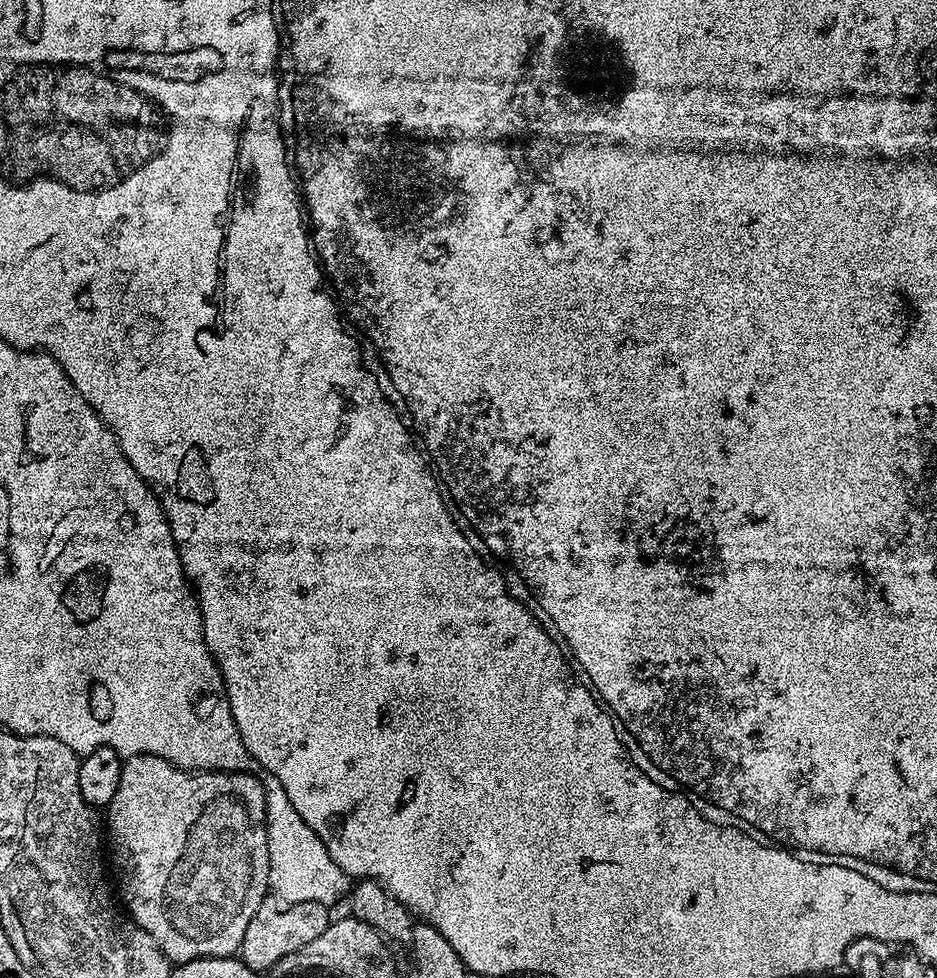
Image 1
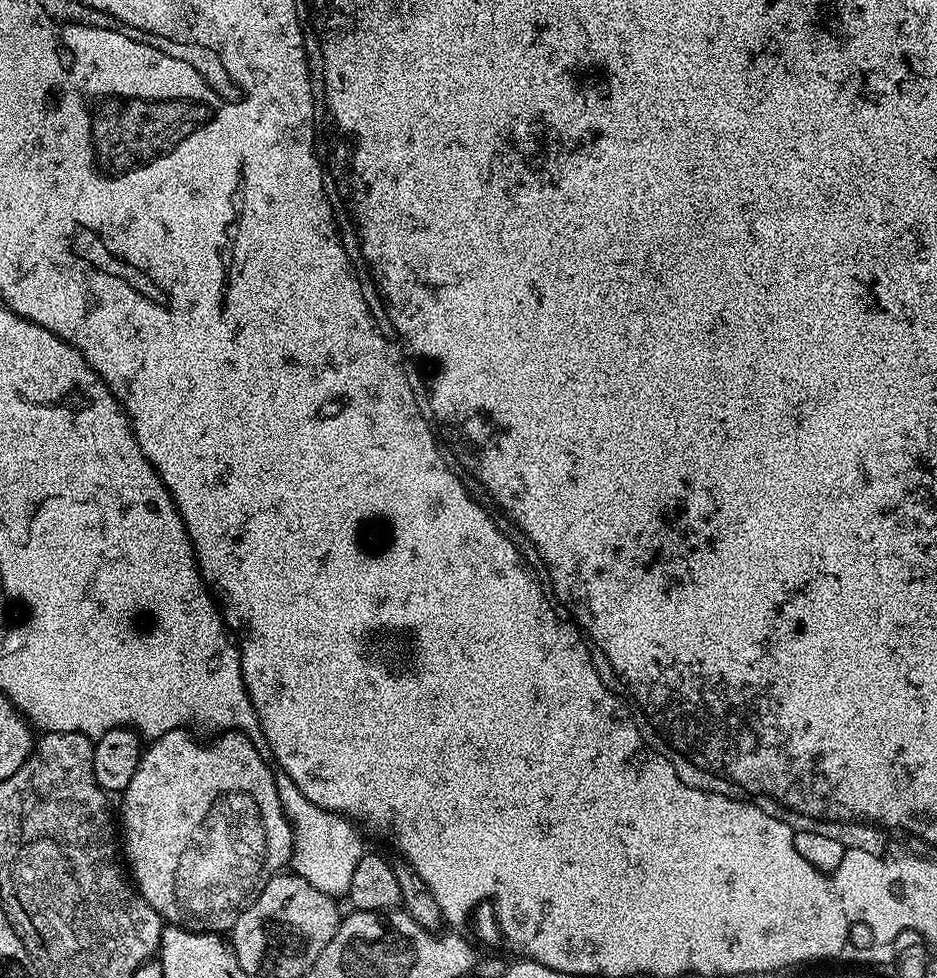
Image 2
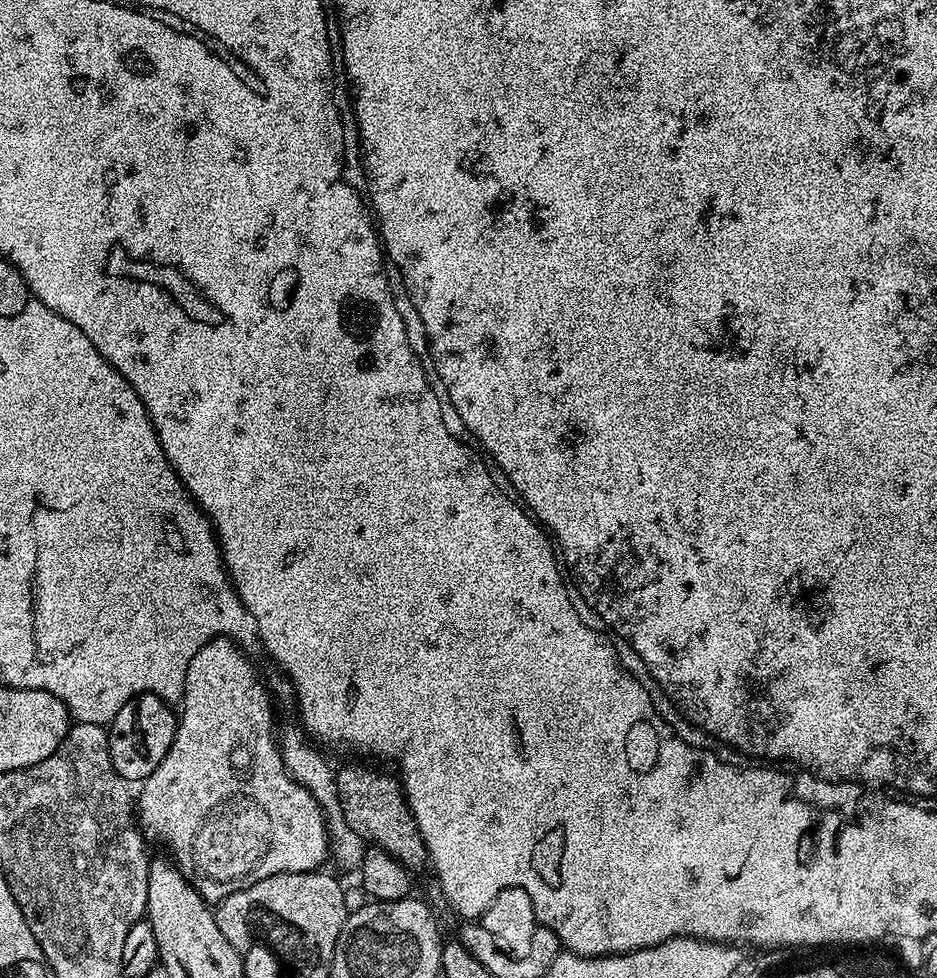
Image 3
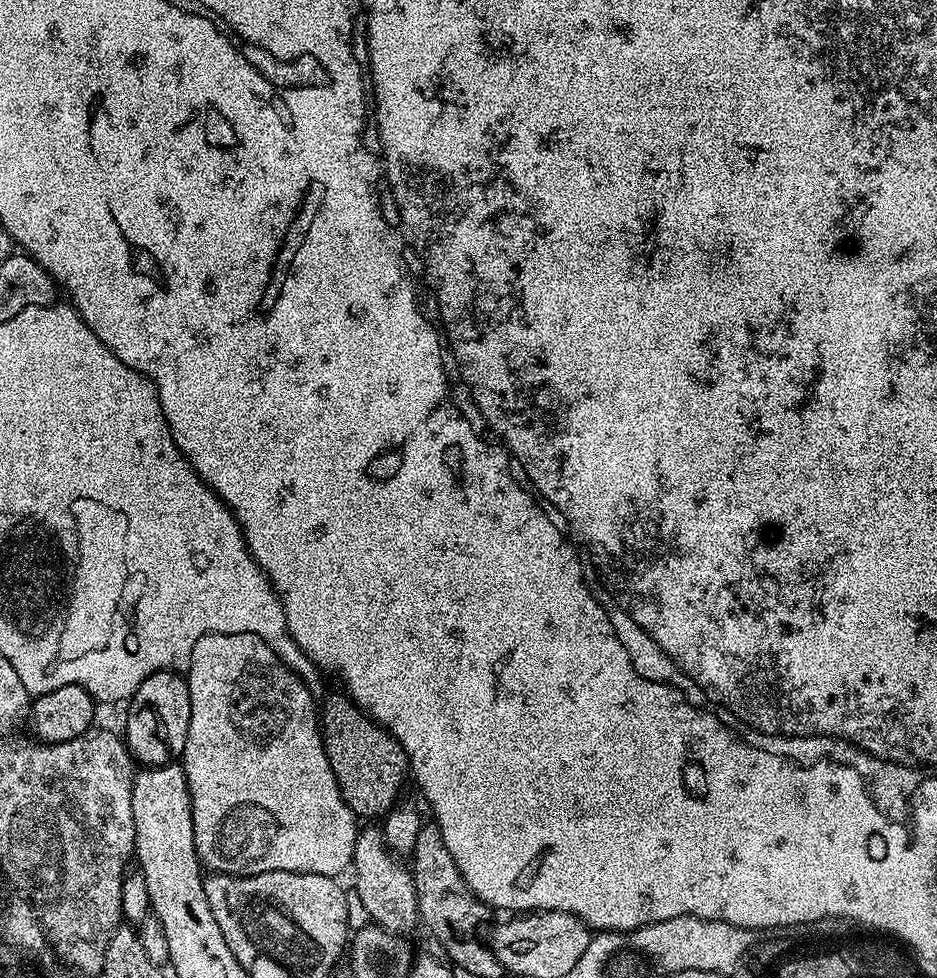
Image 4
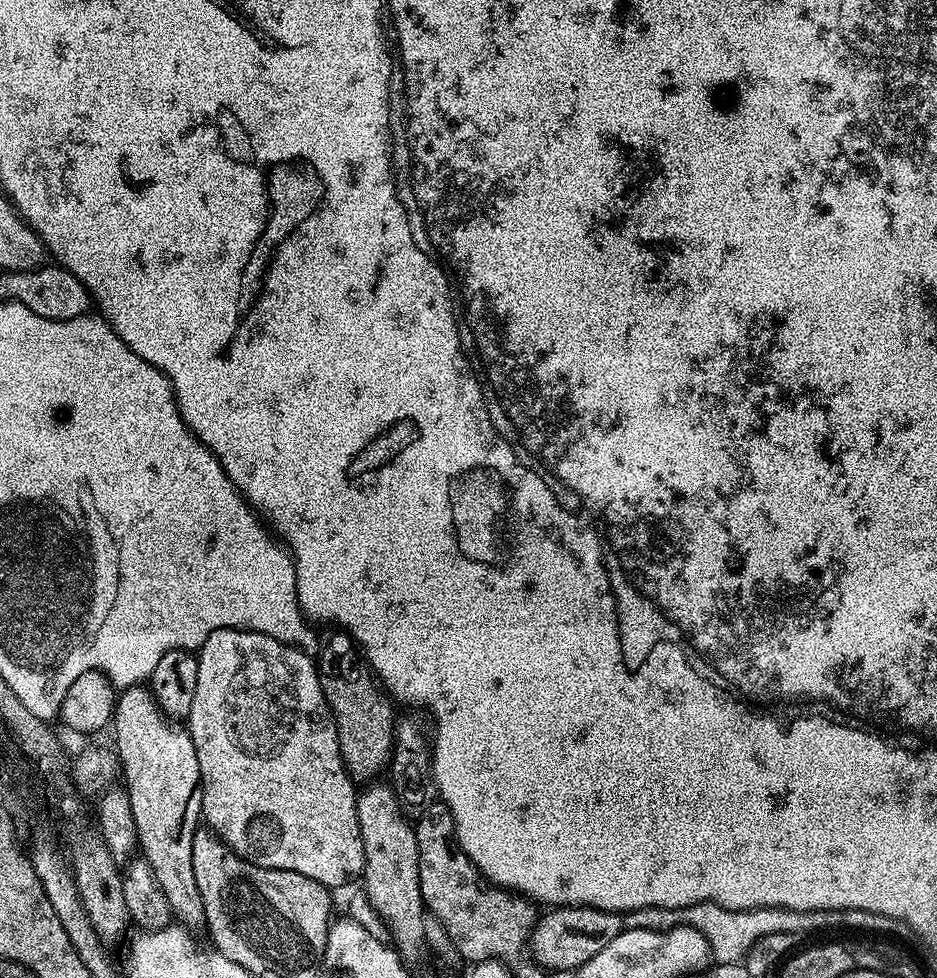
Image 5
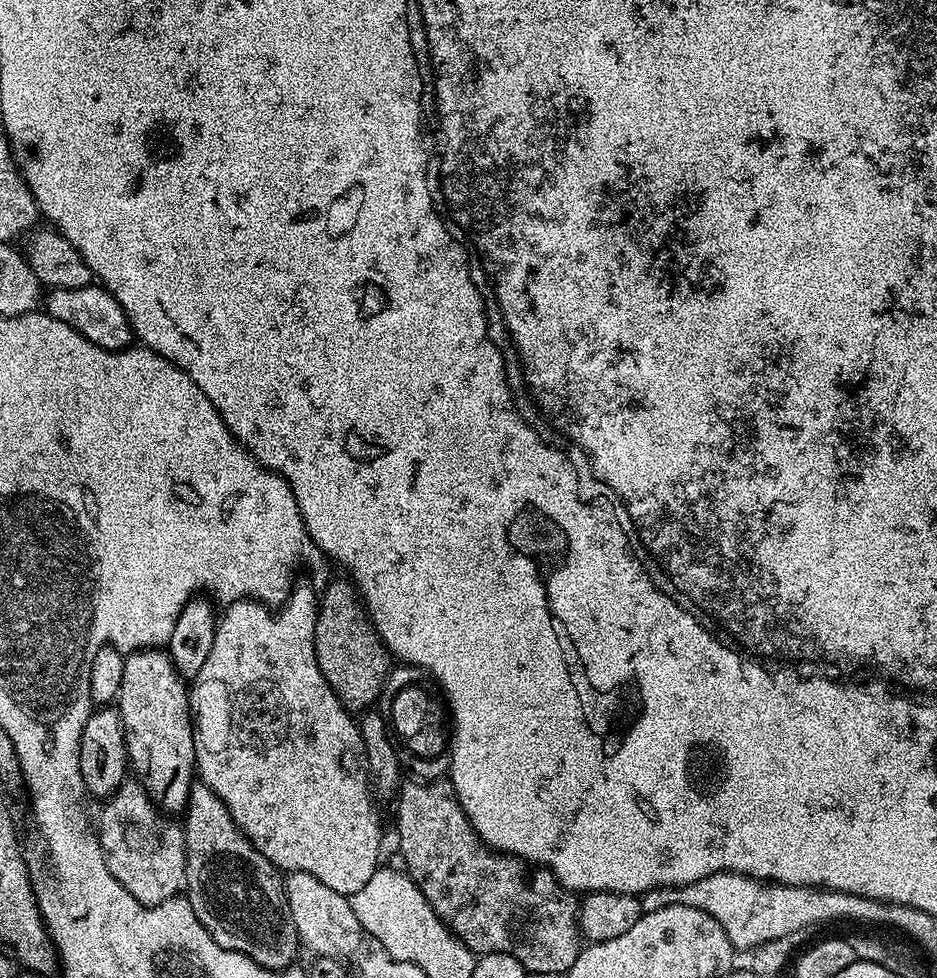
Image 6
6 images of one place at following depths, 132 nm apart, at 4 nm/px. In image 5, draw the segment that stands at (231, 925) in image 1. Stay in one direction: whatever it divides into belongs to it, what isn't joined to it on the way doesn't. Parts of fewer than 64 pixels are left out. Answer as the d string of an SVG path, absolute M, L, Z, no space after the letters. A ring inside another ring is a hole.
M223 628L214 630L206 638L206 642L200 645L196 661L198 686L194 686L194 703L190 706L186 727L198 754L200 811L203 823L219 836L223 844L230 846L234 854L259 868L297 872L306 878L314 878L323 888L329 890L337 890L336 888L342 887L343 884L350 883L355 876L357 879L364 871L362 834L358 830L356 813L358 788L344 765L338 746L336 723L326 702L326 694L322 694L320 674L316 671L313 657L307 656L300 648L291 648L290 645L278 642L266 634L238 628Z

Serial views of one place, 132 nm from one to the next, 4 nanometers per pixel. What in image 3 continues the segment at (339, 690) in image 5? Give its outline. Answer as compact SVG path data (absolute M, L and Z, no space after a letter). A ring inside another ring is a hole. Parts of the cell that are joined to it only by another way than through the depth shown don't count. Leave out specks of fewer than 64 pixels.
M371 763L344 764L335 769L338 798L345 815L346 824L350 826L365 845L386 850L388 854L406 870L419 874L423 868L429 867L430 861L426 842L422 842L422 834L418 830L418 822L414 822L414 814L404 796L404 786L395 775L383 772L380 768L371 768Z

